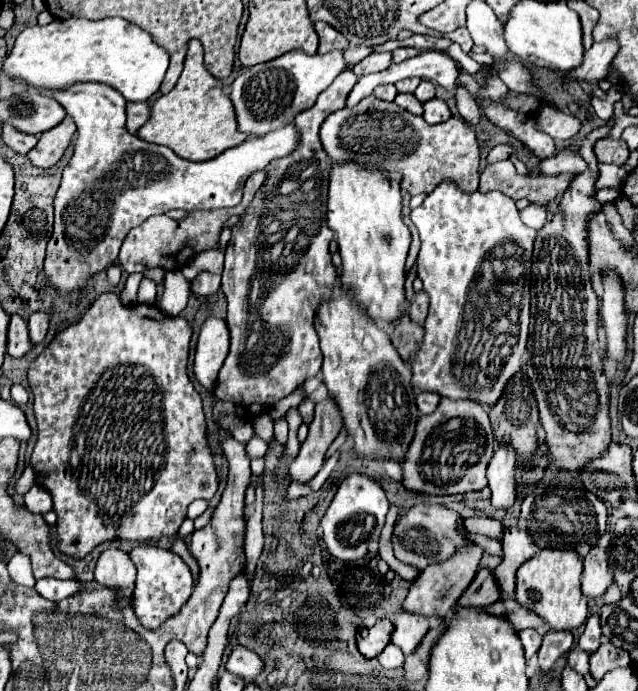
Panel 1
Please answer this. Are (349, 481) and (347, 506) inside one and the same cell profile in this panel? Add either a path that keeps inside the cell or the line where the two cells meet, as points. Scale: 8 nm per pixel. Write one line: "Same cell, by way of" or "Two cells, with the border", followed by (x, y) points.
Same cell, by way of (347, 492)

